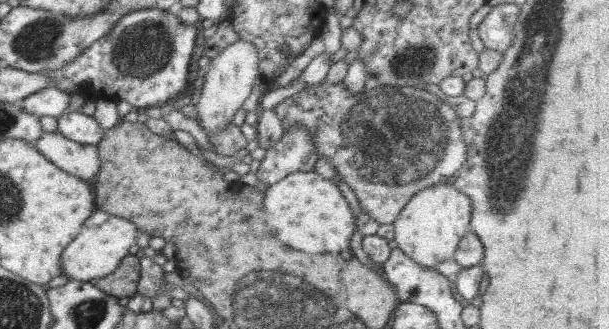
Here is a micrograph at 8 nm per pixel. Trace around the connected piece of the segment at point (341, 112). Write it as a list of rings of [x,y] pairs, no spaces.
[[[323,80],[319,85],[305,86],[274,106],[273,111],[281,120],[284,133],[293,126],[305,128],[318,155],[326,155],[332,161],[336,173],[344,177],[358,197],[360,209],[379,224],[392,224],[418,191],[451,181],[462,172],[468,156],[468,146],[459,128],[459,115],[450,104],[421,87],[379,86],[372,91],[353,94],[343,82],[328,84]]]

